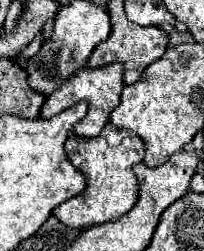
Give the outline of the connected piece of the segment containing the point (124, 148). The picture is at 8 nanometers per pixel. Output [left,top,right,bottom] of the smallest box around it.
[52,123,144,229]

